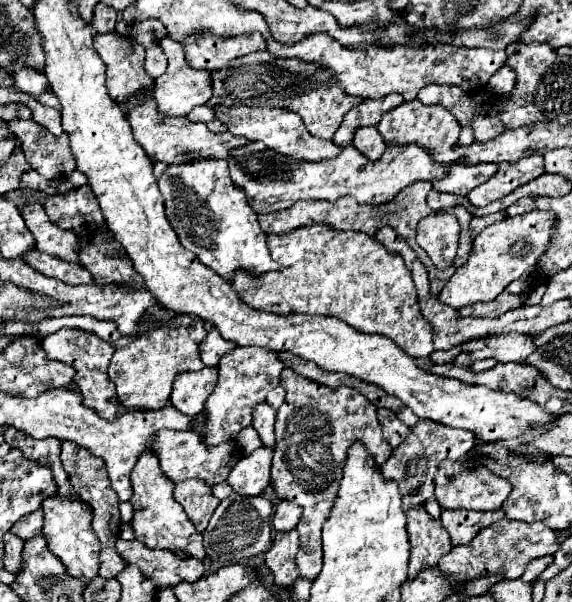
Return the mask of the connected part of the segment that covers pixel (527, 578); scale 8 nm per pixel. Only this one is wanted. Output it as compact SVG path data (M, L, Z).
M543 556L540 558L535 558L528 564L528 568L526 568L526 572L524 572L524 576L522 576L522 580L524 582L534 582L544 570L550 566L553 562L553 556Z

